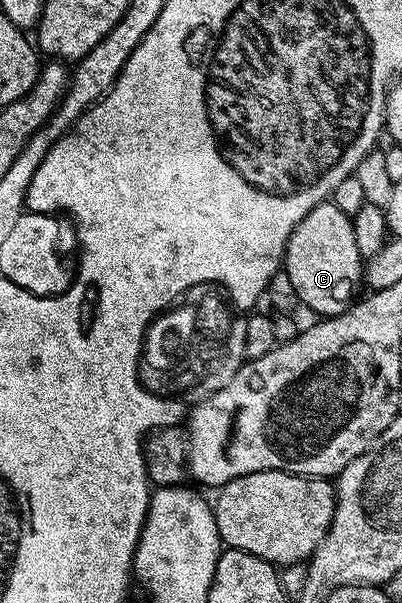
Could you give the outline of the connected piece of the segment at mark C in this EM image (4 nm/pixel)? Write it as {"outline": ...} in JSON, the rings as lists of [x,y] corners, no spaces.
{"outline":[[[333,201],[322,202],[289,236],[287,247],[283,253],[282,273],[287,273],[287,282],[291,285],[291,290],[312,310],[319,314],[320,319],[336,318],[338,314],[345,313],[348,308],[356,301],[360,293],[359,285],[362,287],[365,282],[365,259],[357,252],[357,240],[353,237],[355,223]]]}

